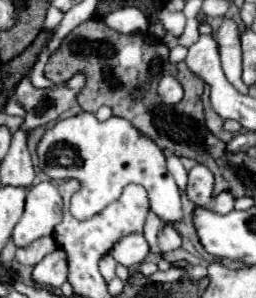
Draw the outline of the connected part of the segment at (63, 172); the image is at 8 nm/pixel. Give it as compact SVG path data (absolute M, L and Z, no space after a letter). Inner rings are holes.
M79 113L75 117L57 121L47 129L37 145L39 169L59 181L59 179L79 179L81 189L71 197L71 215L79 221L91 219L109 203L113 203L121 189L129 183L139 183L147 189L151 209L169 223L181 221L181 197L173 175L165 167L165 155L161 149L147 141L127 119L111 117L99 123L93 113Z

